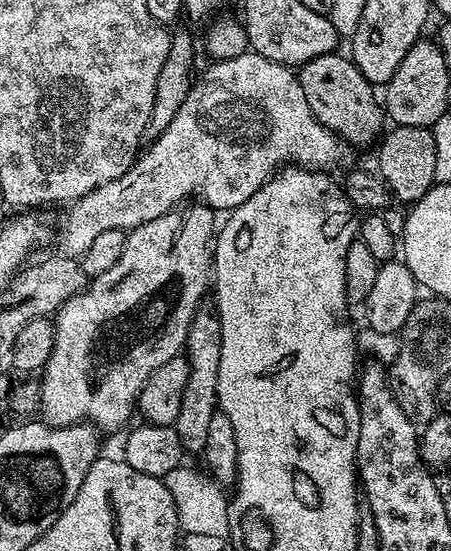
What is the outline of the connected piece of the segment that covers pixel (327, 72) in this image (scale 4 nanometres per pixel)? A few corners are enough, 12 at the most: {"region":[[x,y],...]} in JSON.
{"region":[[346,53],[297,77],[316,120],[353,148],[384,133],[376,87]]}

